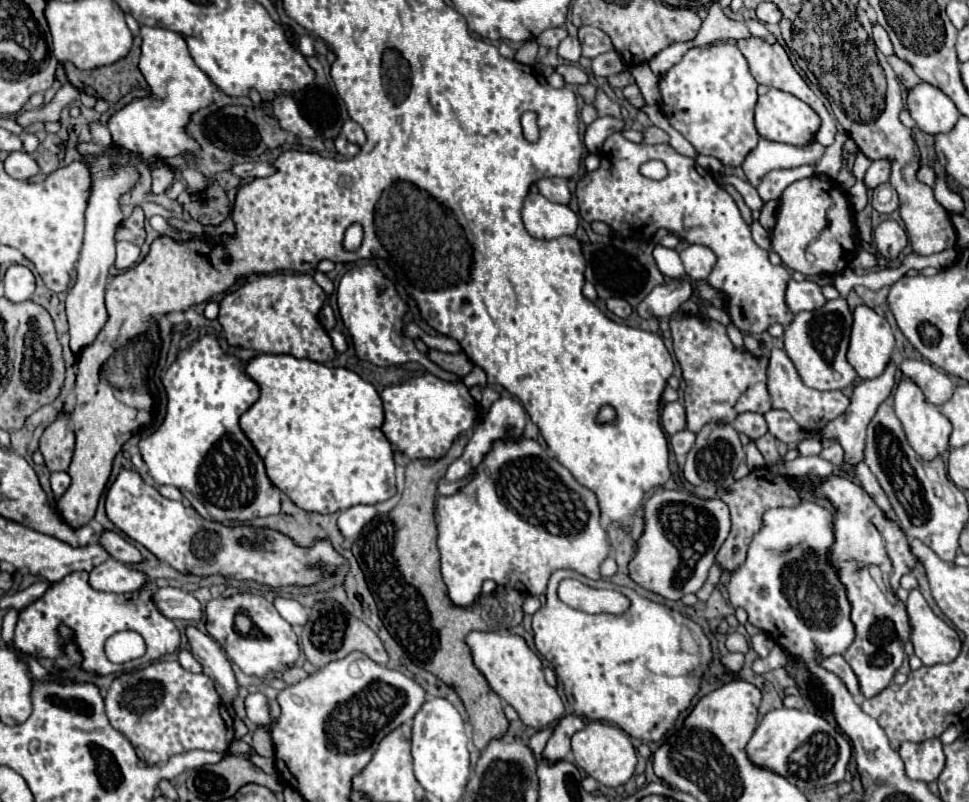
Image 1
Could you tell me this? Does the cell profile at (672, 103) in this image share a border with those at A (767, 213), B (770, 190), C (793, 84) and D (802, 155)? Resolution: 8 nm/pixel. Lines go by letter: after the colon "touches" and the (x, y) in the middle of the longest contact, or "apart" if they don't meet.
A: apart
B: apart
C: touches (746, 63)
D: touches (750, 152)

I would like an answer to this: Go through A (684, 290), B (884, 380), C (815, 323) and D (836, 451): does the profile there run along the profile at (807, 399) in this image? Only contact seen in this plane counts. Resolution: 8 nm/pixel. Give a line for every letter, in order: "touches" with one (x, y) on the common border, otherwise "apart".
A: apart
B: touches (838, 416)
C: touches (800, 376)
D: apart

